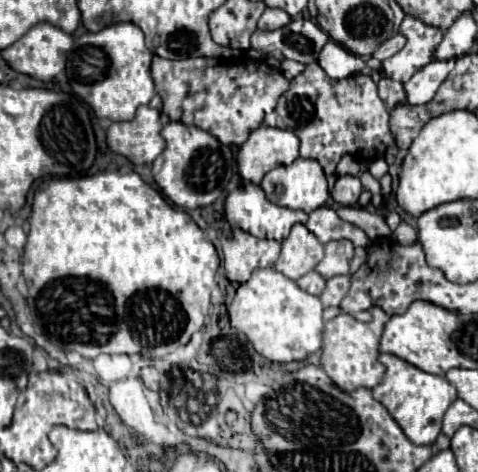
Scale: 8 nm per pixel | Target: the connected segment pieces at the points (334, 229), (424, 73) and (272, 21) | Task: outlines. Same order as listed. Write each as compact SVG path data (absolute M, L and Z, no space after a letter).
M318 207L310 213L306 227L316 235L320 243L336 241L336 239L348 239L354 243L354 247L366 247L368 235L358 229L352 223L346 223L338 217L338 213L330 207Z
M454 59L448 61L432 61L424 65L408 83L404 83L406 93L408 93L408 103L410 105L424 105L428 103L438 87L444 83L448 73L454 67Z
M266 9L258 21L258 29L262 31L274 31L290 23L290 15L282 9Z

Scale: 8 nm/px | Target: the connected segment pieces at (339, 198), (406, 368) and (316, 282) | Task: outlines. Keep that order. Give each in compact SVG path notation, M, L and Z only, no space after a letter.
M344 175L344 177L338 177L336 179L336 185L332 189L332 199L340 205L346 205L346 207L352 207L358 203L358 197L362 193L362 185L360 185L360 179L358 177L350 177L350 175Z
M380 355L378 361L386 367L386 373L384 373L382 381L372 389L374 397L378 401L382 401L382 405L386 405L392 419L400 425L404 435L414 445L432 445L436 441L436 437L440 435L446 409L458 397L456 389L444 377L426 373L426 371L398 359L396 355Z
M316 271L306 273L306 275L304 275L304 277L300 277L296 283L298 283L298 287L300 287L300 289L304 289L304 291L308 291L308 293L312 293L312 295L320 295L320 293L322 293L322 289L324 289L324 285L326 285L324 277L322 277L322 275L318 275Z

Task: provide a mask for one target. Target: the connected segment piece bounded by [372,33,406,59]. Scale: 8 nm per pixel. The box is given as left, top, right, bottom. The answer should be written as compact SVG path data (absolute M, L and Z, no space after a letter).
M398 33L398 35L390 37L388 41L384 41L372 57L376 57L376 59L386 59L386 57L392 57L392 55L396 55L396 53L398 53L404 45L406 45L406 37Z

